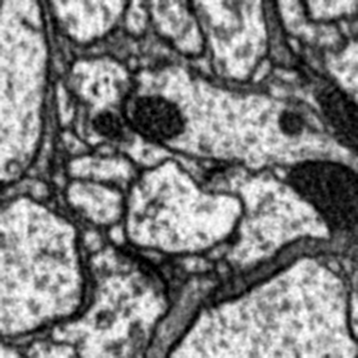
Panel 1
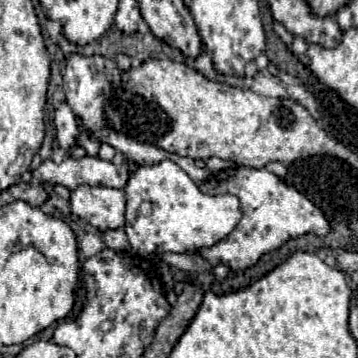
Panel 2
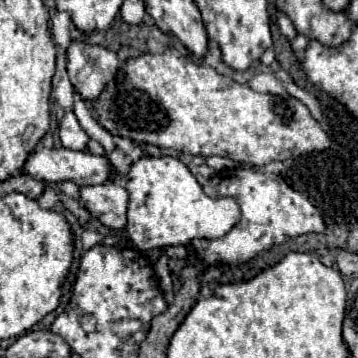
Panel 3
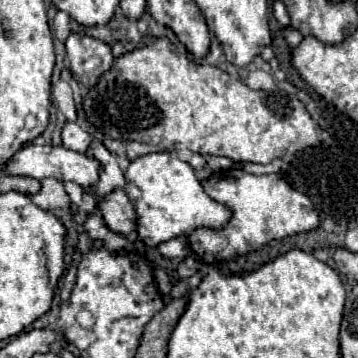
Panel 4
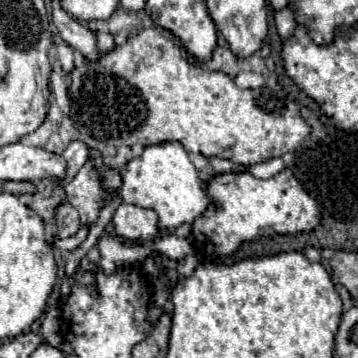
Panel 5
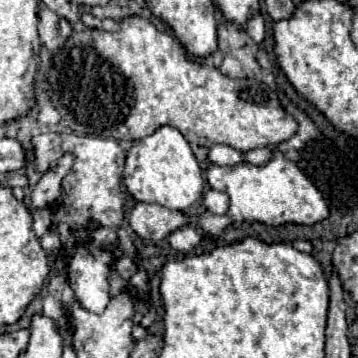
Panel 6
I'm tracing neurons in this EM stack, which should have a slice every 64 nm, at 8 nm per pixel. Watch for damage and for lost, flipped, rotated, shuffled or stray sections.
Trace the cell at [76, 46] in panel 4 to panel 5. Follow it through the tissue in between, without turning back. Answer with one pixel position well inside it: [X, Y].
[73, 32]

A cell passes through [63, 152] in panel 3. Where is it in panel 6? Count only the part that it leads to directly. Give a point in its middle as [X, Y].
[2, 156]

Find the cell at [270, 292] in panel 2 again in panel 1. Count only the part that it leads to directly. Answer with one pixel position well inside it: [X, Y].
[288, 339]

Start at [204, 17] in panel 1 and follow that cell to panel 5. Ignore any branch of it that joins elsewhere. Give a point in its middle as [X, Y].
[237, 2]

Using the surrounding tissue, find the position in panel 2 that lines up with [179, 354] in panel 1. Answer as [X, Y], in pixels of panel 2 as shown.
[182, 356]

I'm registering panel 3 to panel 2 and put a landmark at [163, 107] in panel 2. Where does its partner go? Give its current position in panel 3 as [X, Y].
[167, 105]

